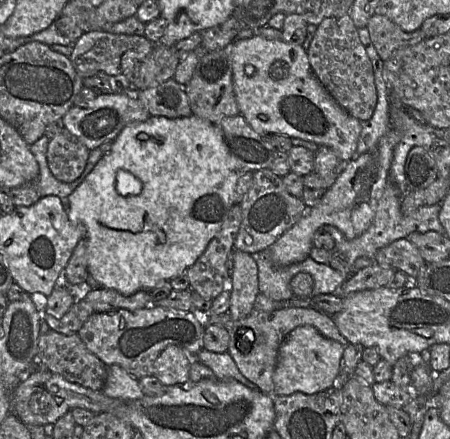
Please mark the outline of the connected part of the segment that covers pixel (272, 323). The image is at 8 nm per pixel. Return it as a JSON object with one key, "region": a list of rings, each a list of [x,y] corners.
{"region":[[[281,307],[273,311],[253,311],[227,327],[229,332],[228,351],[237,368],[258,390],[274,396],[273,374],[277,364],[279,348],[288,334],[299,326],[315,327],[324,336],[347,345],[349,342],[340,333],[333,316],[318,309]]]}

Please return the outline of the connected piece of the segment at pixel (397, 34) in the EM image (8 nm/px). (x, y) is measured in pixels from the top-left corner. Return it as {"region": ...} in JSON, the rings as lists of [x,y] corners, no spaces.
{"region":[[[379,13],[370,18],[365,28],[383,61],[390,58],[395,51],[417,44],[425,38],[425,33],[420,29],[406,32],[385,15]]]}

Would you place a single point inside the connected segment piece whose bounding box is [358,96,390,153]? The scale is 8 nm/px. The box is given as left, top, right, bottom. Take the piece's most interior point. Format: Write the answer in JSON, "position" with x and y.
{"position":[377,126]}

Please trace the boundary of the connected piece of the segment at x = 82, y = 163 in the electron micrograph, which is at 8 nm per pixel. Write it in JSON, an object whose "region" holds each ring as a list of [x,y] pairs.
{"region":[[[65,128],[63,133],[50,138],[47,147],[47,164],[53,176],[64,183],[75,181],[84,172],[90,150],[73,134],[67,132]]]}

